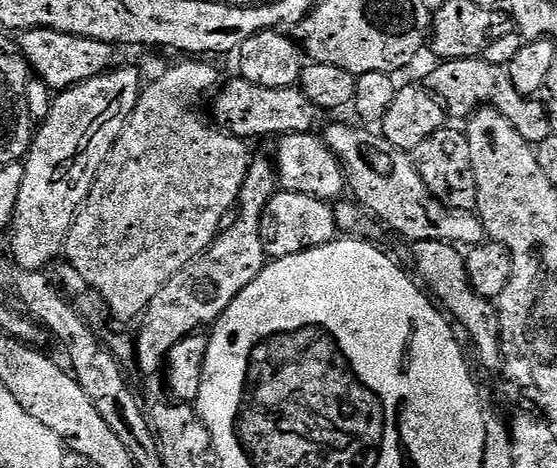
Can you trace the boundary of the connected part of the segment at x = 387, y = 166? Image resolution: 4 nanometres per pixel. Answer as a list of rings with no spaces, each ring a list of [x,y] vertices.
[[[332,125],[328,130],[323,130],[322,136],[330,151],[340,160],[340,165],[344,168],[344,180],[347,188],[350,193],[357,197],[353,198],[369,214],[372,212],[382,224],[389,225],[398,236],[405,237],[408,243],[447,241],[448,244],[457,247],[485,244],[484,224],[481,223],[479,216],[475,212],[457,213],[445,208],[422,183],[422,175],[418,175],[416,162],[409,154],[402,152],[398,147],[394,147],[394,143],[390,143],[379,132],[368,127],[352,125]]]

